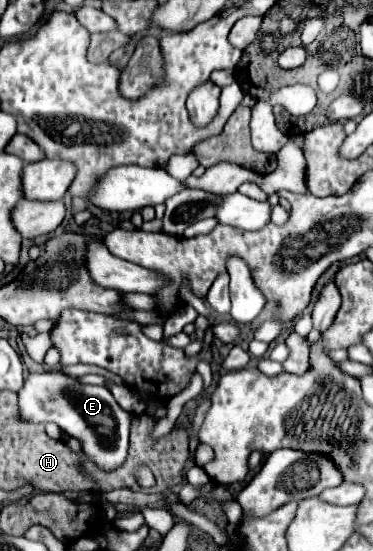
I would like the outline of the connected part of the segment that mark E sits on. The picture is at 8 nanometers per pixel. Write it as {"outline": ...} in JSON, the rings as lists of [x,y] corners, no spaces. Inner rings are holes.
{"outline":[[[31,372],[25,378],[25,384],[17,392],[17,396],[19,396],[19,416],[23,422],[57,424],[69,436],[79,438],[83,444],[83,452],[105,472],[117,468],[125,460],[129,446],[131,414],[119,408],[109,388],[81,384],[75,376],[57,374],[57,378],[51,380],[49,388],[39,394],[39,372]]]}

